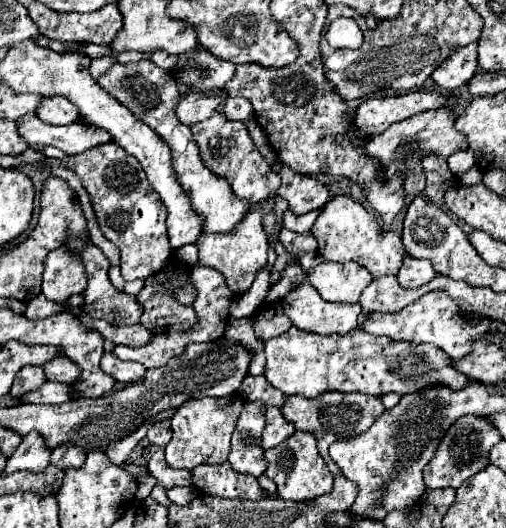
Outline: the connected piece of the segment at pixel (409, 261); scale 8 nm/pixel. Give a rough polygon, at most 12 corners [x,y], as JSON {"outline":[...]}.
{"outline":[[405,254],[397,274],[403,288],[419,288],[433,276],[431,262]]}

